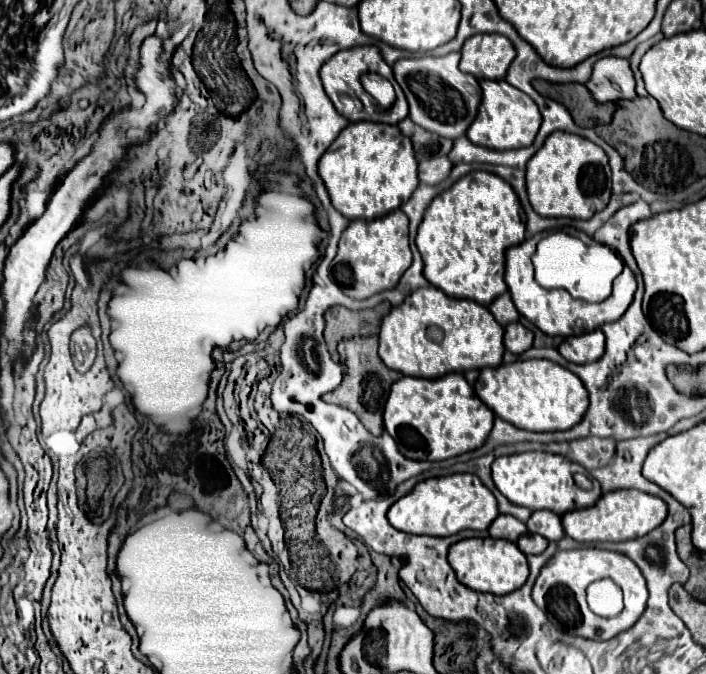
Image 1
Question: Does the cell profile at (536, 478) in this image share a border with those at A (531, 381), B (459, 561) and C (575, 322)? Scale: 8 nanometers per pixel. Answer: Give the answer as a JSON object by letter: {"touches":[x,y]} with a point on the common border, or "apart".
{"A":"apart","B":"apart","C":"apart"}

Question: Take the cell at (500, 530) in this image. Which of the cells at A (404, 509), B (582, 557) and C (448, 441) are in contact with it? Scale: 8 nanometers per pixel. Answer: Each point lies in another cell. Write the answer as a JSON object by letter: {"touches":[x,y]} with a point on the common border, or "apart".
{"A":{"touches":[492,521]},"B":"apart","C":"apart"}

